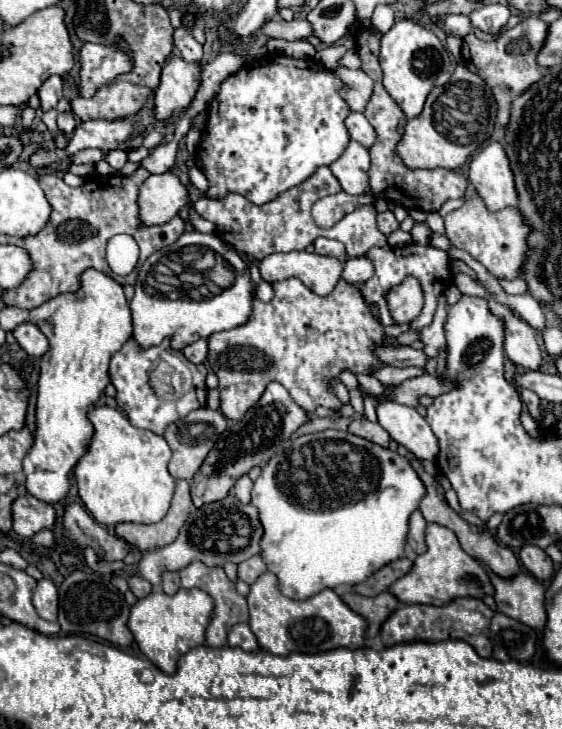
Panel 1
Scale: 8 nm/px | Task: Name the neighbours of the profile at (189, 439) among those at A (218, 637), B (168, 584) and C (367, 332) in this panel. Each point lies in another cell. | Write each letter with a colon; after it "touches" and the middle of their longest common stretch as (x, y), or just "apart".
A: apart
B: apart
C: touches (224, 414)

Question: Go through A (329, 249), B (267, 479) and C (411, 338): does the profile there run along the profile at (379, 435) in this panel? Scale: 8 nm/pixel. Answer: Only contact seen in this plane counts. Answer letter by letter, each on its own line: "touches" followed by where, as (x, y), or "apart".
A: apart
B: touches (367, 439)
C: apart

